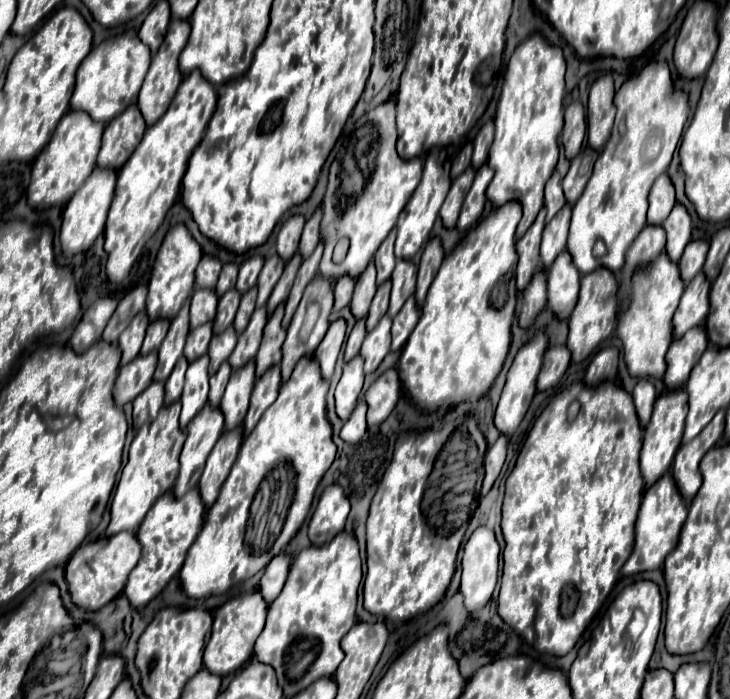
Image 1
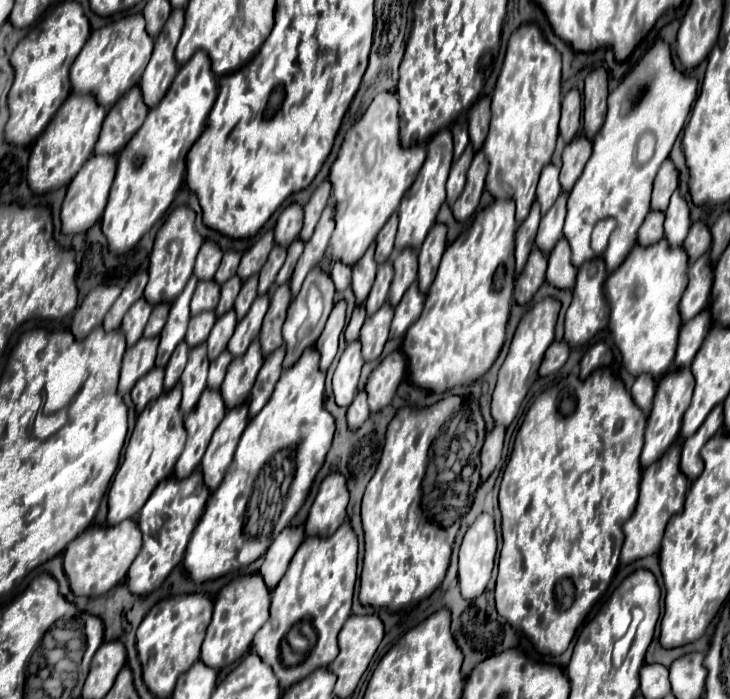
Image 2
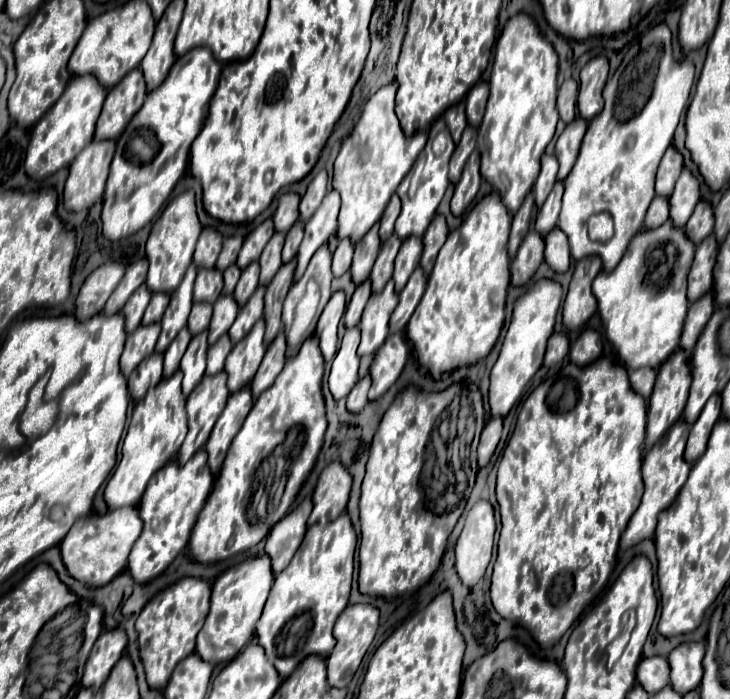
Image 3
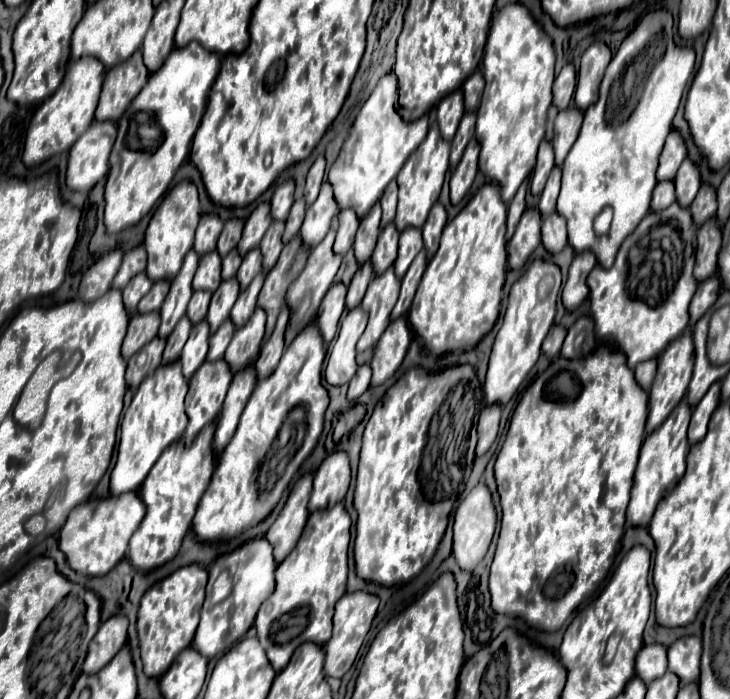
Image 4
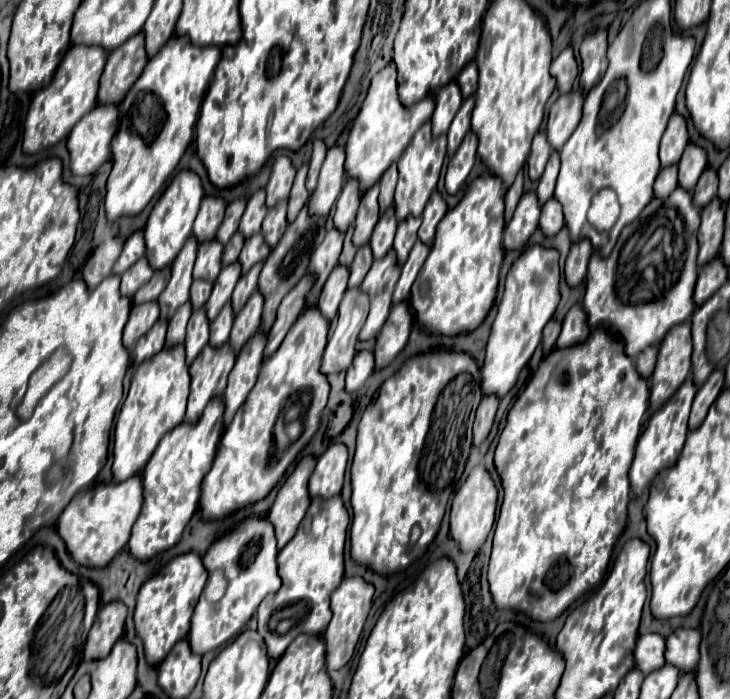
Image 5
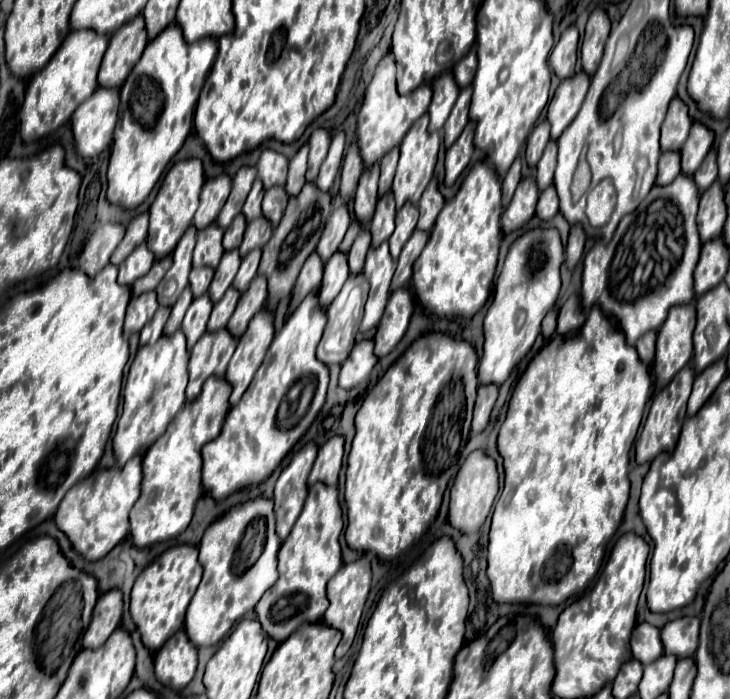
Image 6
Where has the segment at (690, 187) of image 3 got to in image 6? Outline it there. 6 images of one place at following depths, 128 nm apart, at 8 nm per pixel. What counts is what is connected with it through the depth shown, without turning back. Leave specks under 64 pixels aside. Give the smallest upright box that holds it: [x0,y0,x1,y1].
[680,122,714,176]

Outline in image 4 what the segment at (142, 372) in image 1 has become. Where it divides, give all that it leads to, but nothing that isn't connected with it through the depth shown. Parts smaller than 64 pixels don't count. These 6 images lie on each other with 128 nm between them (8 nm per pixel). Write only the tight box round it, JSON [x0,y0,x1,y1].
[122,312,160,360]

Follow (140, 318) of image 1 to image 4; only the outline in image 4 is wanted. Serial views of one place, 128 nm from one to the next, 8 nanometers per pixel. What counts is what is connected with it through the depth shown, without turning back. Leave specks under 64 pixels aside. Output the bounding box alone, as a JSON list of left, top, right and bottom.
[122,272,152,314]

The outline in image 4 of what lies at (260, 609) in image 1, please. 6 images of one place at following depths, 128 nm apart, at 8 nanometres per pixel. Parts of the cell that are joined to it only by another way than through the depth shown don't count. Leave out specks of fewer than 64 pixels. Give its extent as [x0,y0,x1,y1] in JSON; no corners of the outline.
[192,538,276,658]

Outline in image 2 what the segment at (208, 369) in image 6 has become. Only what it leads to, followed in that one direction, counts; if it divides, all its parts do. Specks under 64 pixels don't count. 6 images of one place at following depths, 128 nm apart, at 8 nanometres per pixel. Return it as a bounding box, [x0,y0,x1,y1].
[174,388,226,480]

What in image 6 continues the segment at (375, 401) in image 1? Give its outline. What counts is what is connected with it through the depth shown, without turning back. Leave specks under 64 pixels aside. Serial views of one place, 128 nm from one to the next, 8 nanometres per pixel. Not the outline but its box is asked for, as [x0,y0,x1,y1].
[374,288,414,358]

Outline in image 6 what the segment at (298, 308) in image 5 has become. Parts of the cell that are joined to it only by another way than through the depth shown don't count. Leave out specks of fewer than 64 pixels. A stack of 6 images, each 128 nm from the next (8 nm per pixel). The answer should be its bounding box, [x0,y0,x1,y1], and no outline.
[286,252,324,316]

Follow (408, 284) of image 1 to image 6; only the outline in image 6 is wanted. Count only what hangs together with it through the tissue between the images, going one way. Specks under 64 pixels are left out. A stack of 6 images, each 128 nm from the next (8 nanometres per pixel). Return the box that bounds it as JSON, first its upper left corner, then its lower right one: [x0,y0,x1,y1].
[388,204,418,260]

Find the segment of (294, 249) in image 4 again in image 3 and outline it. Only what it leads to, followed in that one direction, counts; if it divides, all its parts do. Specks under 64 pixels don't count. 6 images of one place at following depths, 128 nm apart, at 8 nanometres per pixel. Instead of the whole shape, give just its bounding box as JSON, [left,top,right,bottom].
[264,260,296,346]

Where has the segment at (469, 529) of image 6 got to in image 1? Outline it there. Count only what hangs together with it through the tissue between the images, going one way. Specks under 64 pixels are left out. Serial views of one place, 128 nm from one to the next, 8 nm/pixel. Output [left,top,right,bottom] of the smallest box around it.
[462,526,500,612]

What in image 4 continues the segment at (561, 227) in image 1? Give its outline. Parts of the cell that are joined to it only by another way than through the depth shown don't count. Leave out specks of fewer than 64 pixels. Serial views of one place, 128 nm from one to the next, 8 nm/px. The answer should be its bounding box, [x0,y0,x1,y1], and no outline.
[538,166,560,218]

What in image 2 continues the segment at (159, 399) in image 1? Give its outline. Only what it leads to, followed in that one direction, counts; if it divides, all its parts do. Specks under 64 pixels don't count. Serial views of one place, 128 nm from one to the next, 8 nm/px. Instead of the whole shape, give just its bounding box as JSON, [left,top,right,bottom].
[132,368,164,414]

